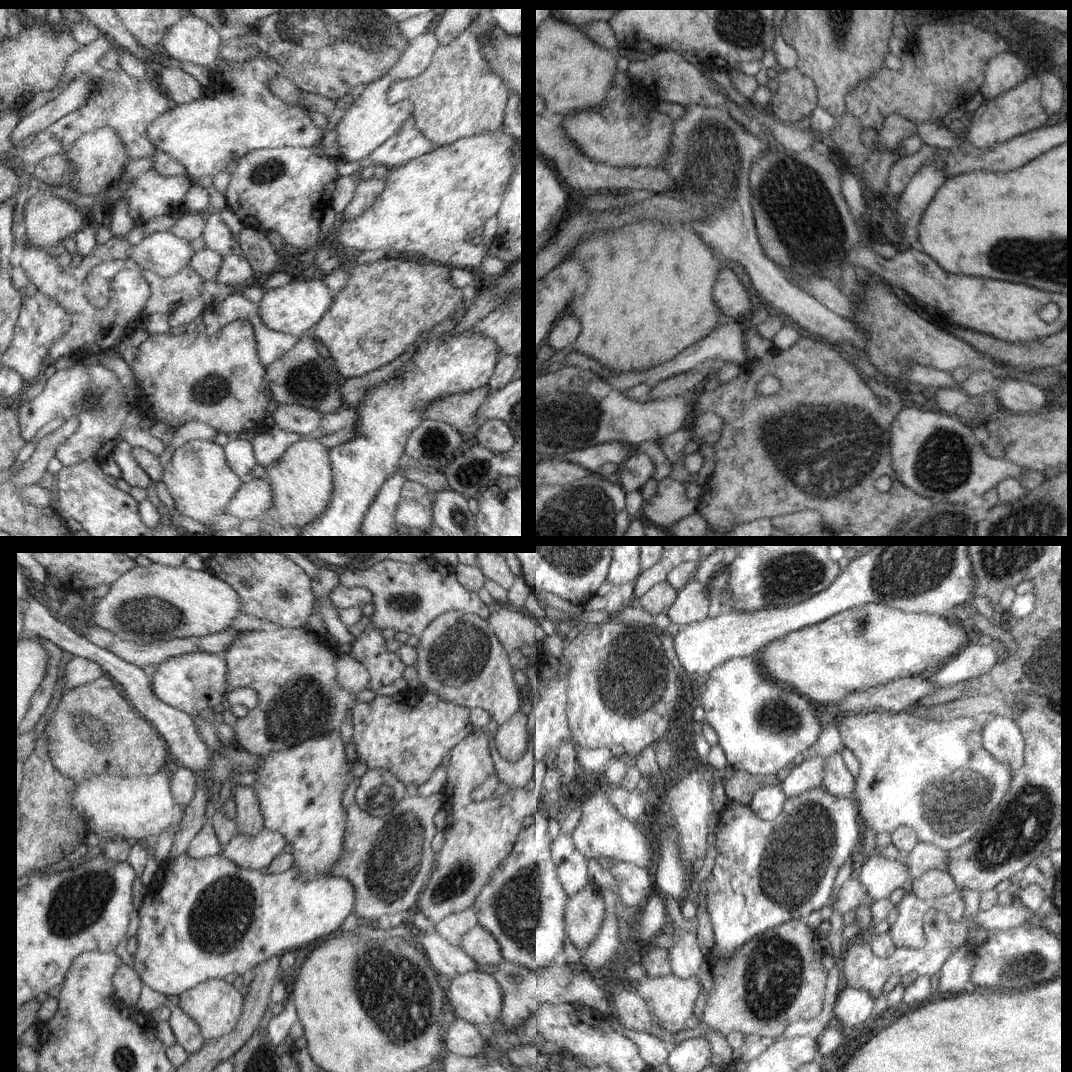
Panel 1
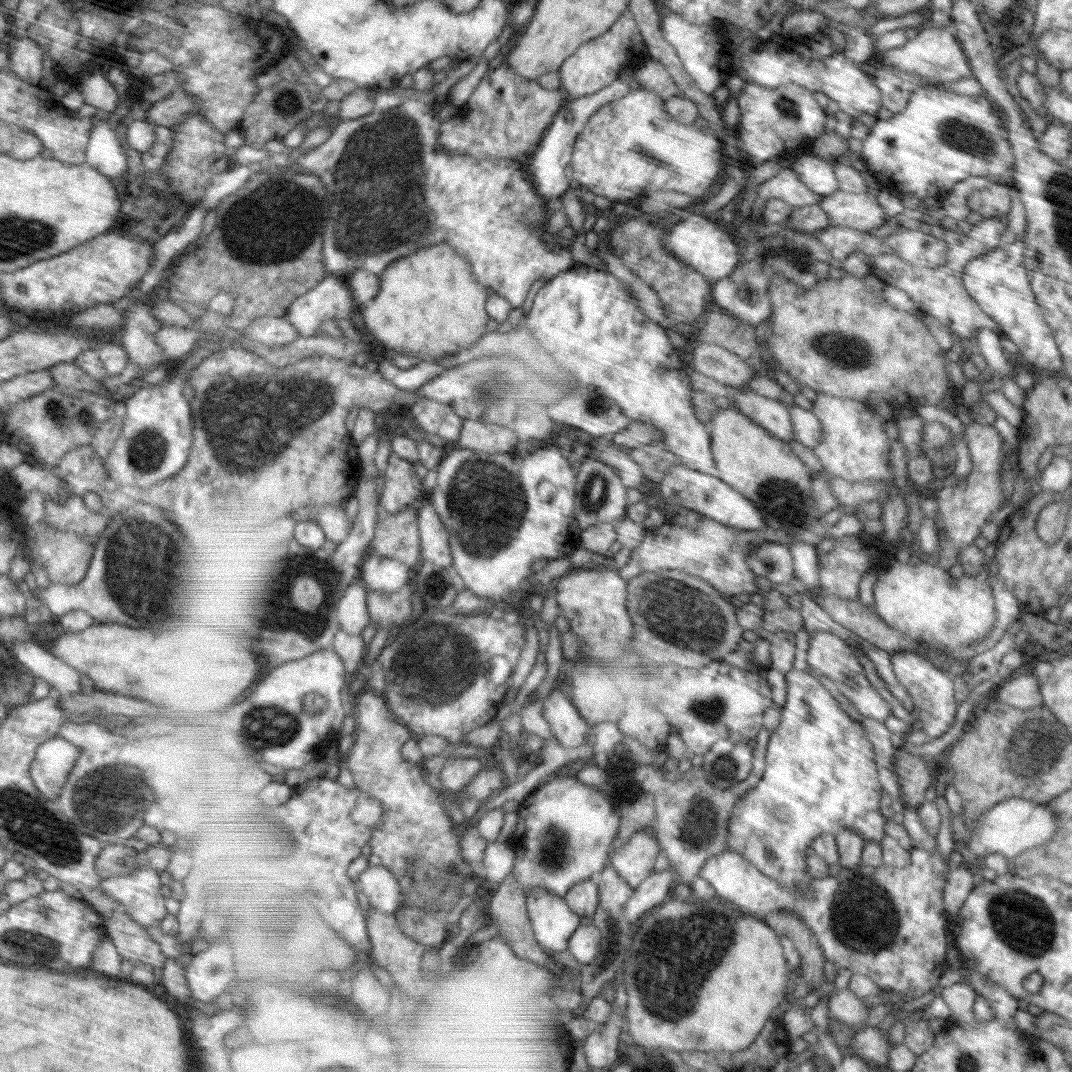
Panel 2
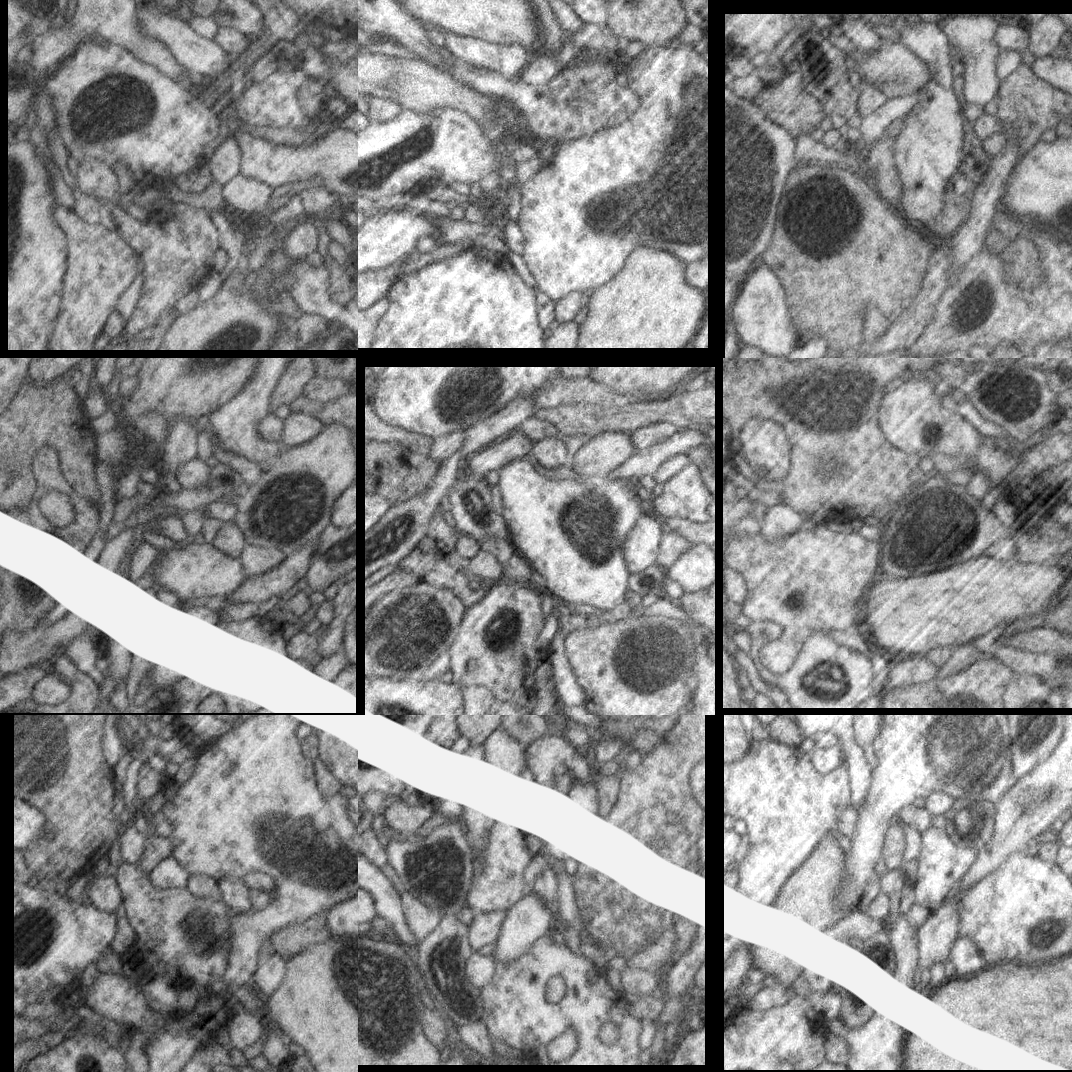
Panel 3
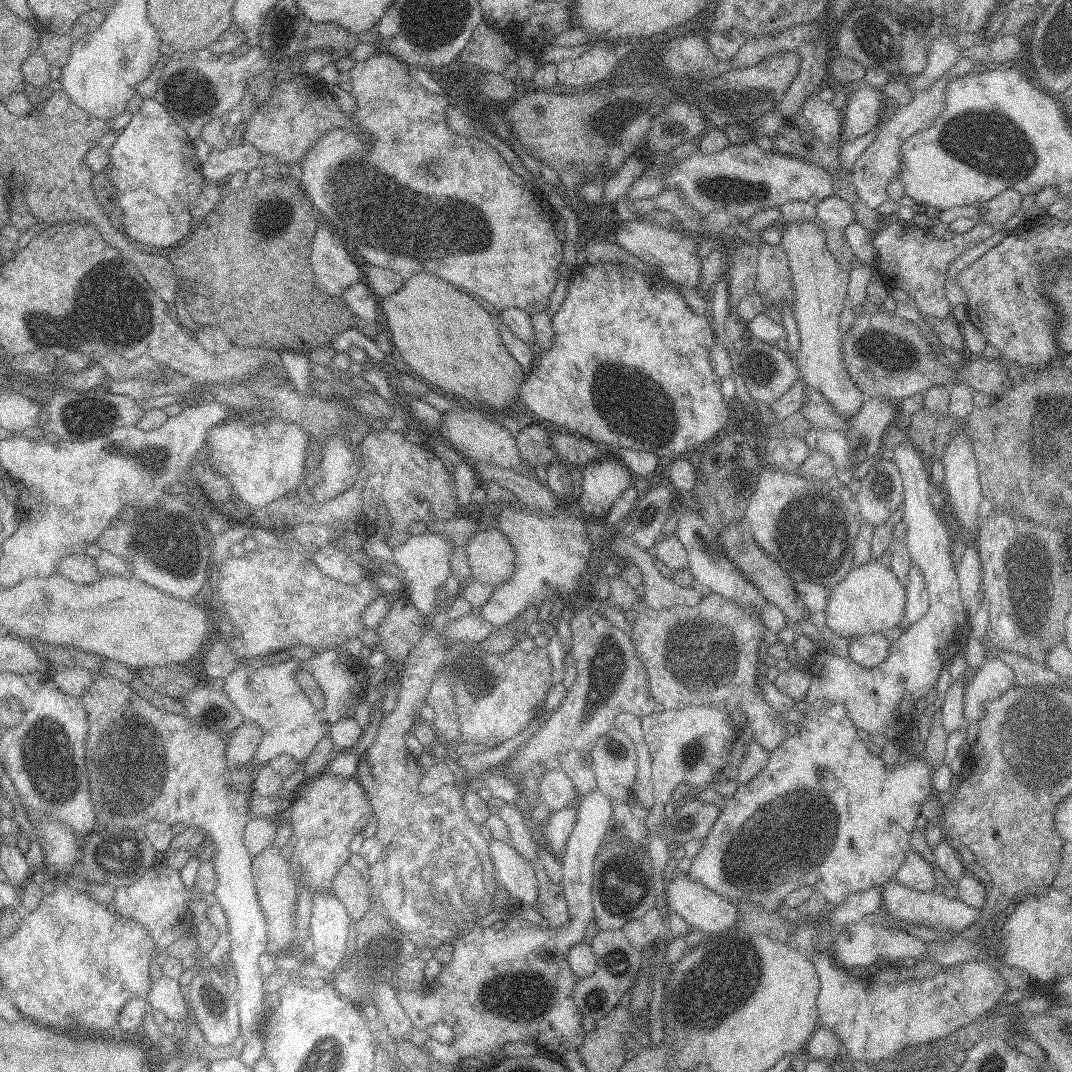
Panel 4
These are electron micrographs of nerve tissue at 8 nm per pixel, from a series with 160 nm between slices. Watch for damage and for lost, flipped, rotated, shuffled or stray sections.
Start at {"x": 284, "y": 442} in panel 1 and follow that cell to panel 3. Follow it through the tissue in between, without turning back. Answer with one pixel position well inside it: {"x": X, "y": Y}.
{"x": 298, "y": 428}

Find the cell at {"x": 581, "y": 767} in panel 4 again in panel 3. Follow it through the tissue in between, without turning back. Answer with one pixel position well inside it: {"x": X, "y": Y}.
{"x": 525, "y": 724}

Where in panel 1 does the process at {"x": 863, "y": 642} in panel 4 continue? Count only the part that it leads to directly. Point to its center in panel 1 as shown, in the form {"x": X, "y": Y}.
{"x": 193, "y": 682}

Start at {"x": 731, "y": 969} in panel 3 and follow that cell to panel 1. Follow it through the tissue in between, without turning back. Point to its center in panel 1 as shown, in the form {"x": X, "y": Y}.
{"x": 688, "y": 1059}

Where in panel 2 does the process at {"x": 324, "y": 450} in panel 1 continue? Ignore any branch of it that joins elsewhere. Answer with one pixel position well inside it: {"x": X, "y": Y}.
{"x": 757, "y": 465}

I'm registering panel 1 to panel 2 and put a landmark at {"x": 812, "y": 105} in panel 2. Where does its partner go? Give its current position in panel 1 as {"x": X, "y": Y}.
{"x": 231, "y": 158}

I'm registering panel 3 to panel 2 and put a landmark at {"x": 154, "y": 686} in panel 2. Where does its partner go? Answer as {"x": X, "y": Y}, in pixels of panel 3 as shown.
{"x": 935, "y": 624}

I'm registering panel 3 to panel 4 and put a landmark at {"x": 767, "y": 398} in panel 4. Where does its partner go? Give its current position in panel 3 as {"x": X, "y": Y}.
{"x": 321, "y": 382}

